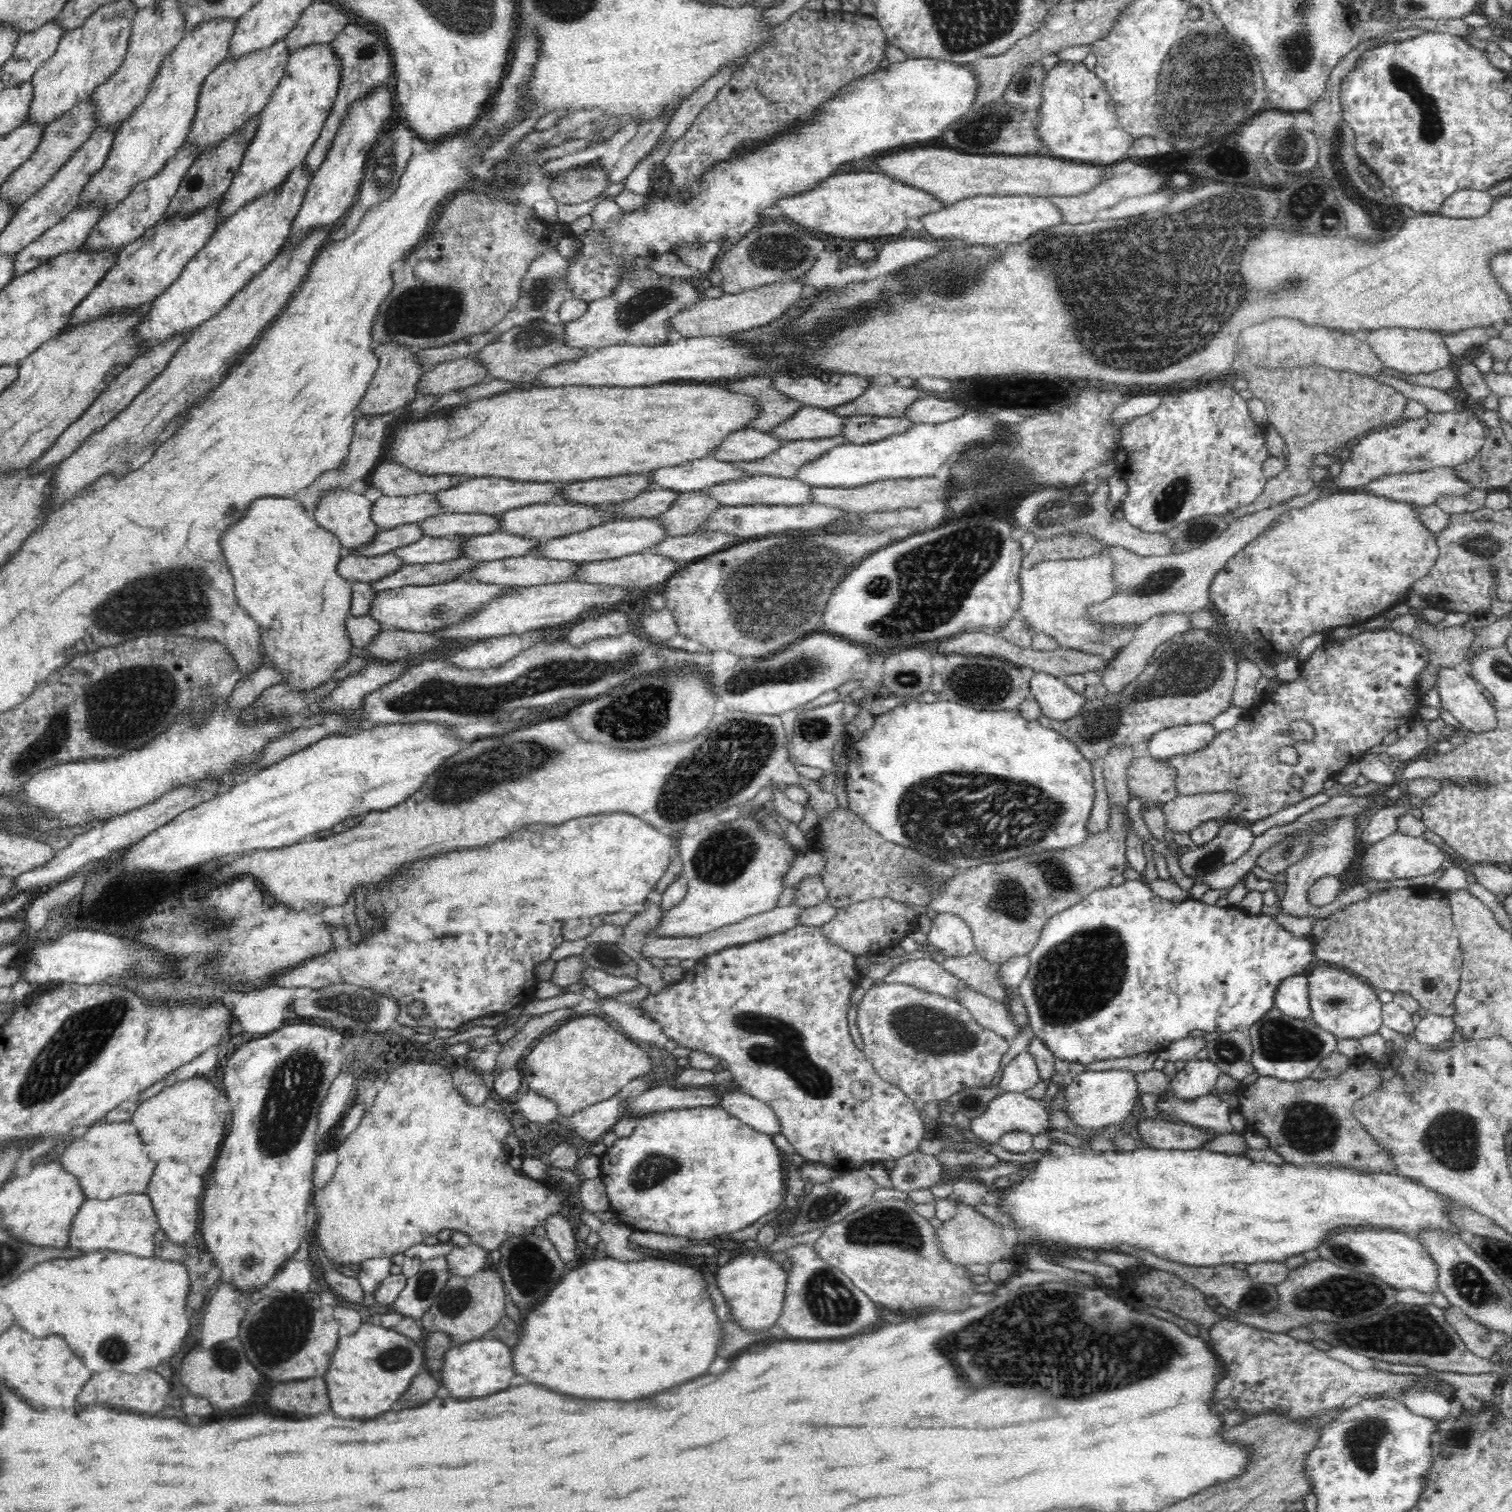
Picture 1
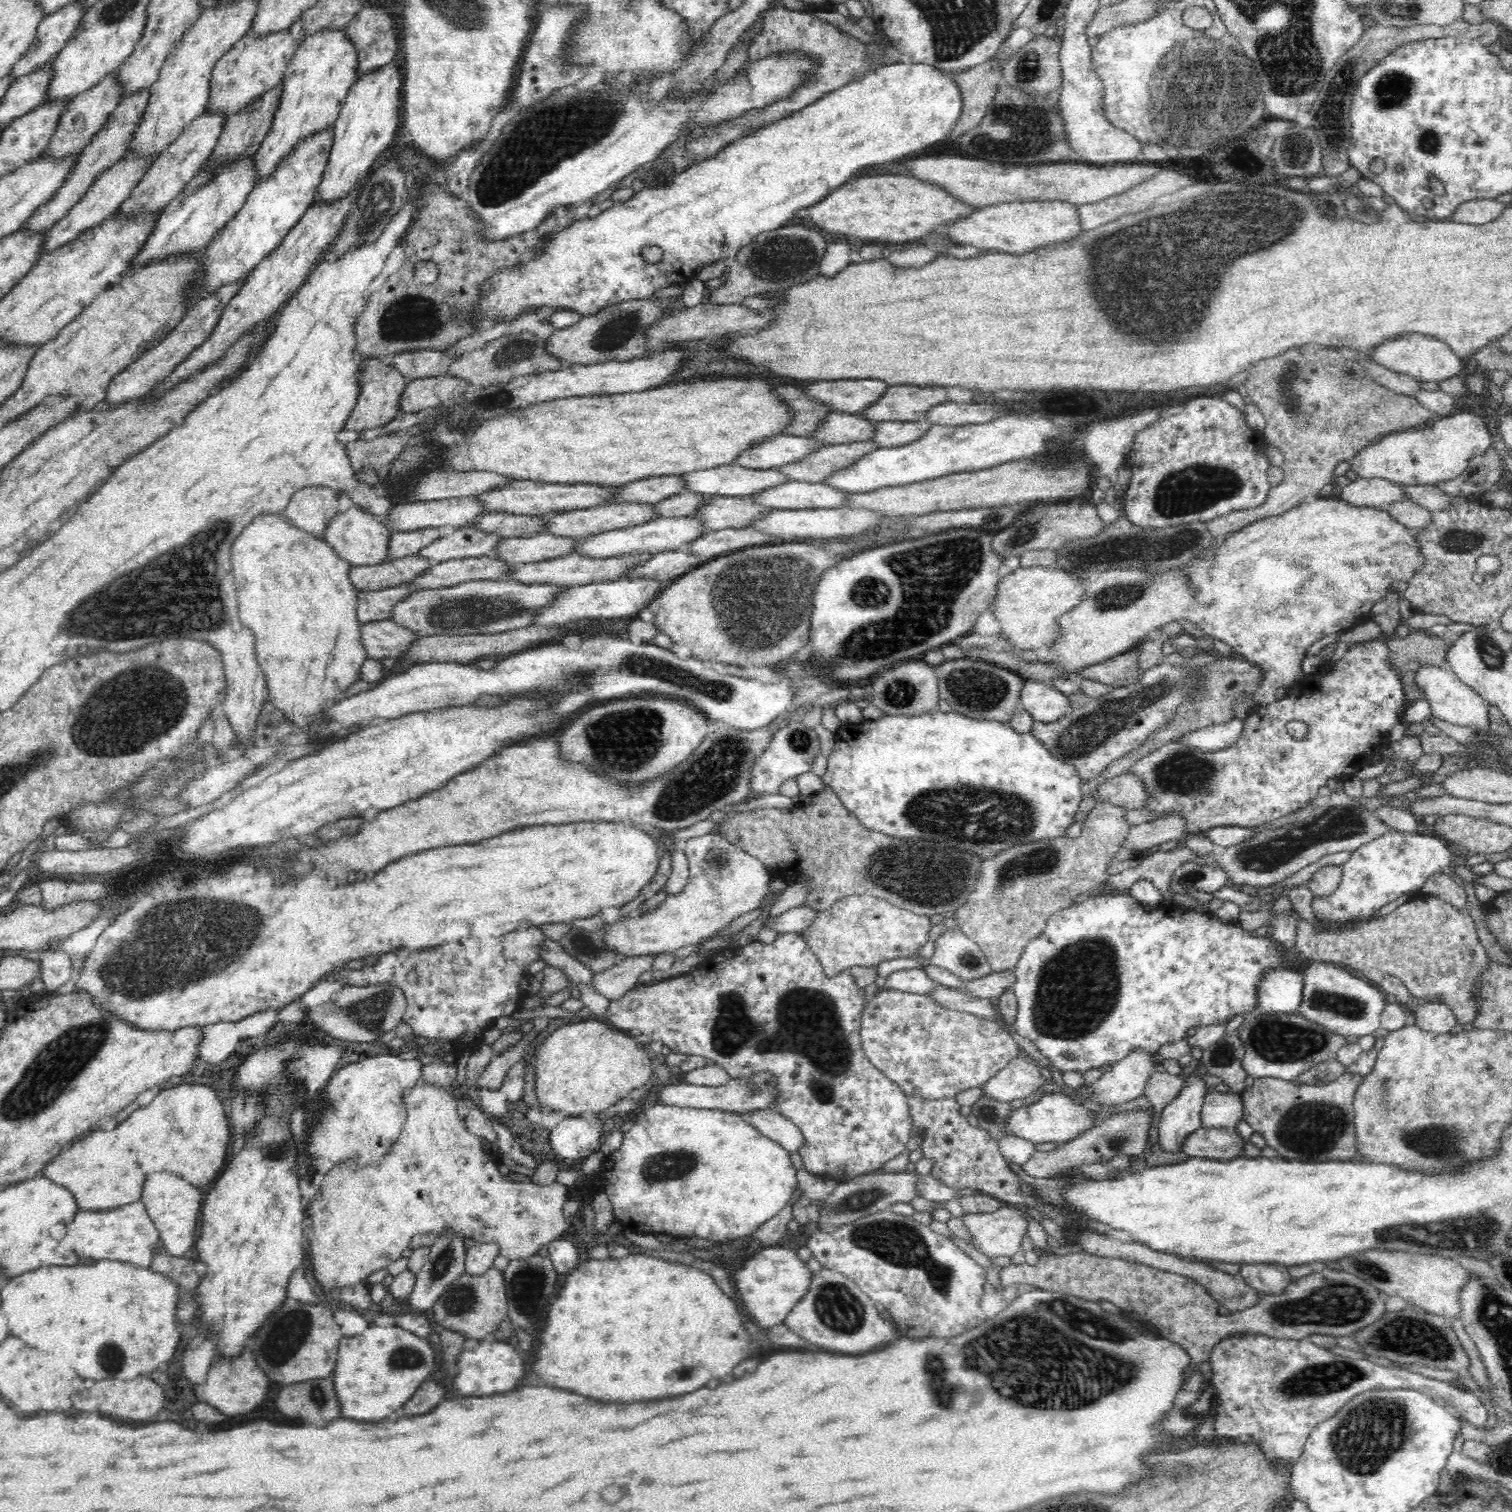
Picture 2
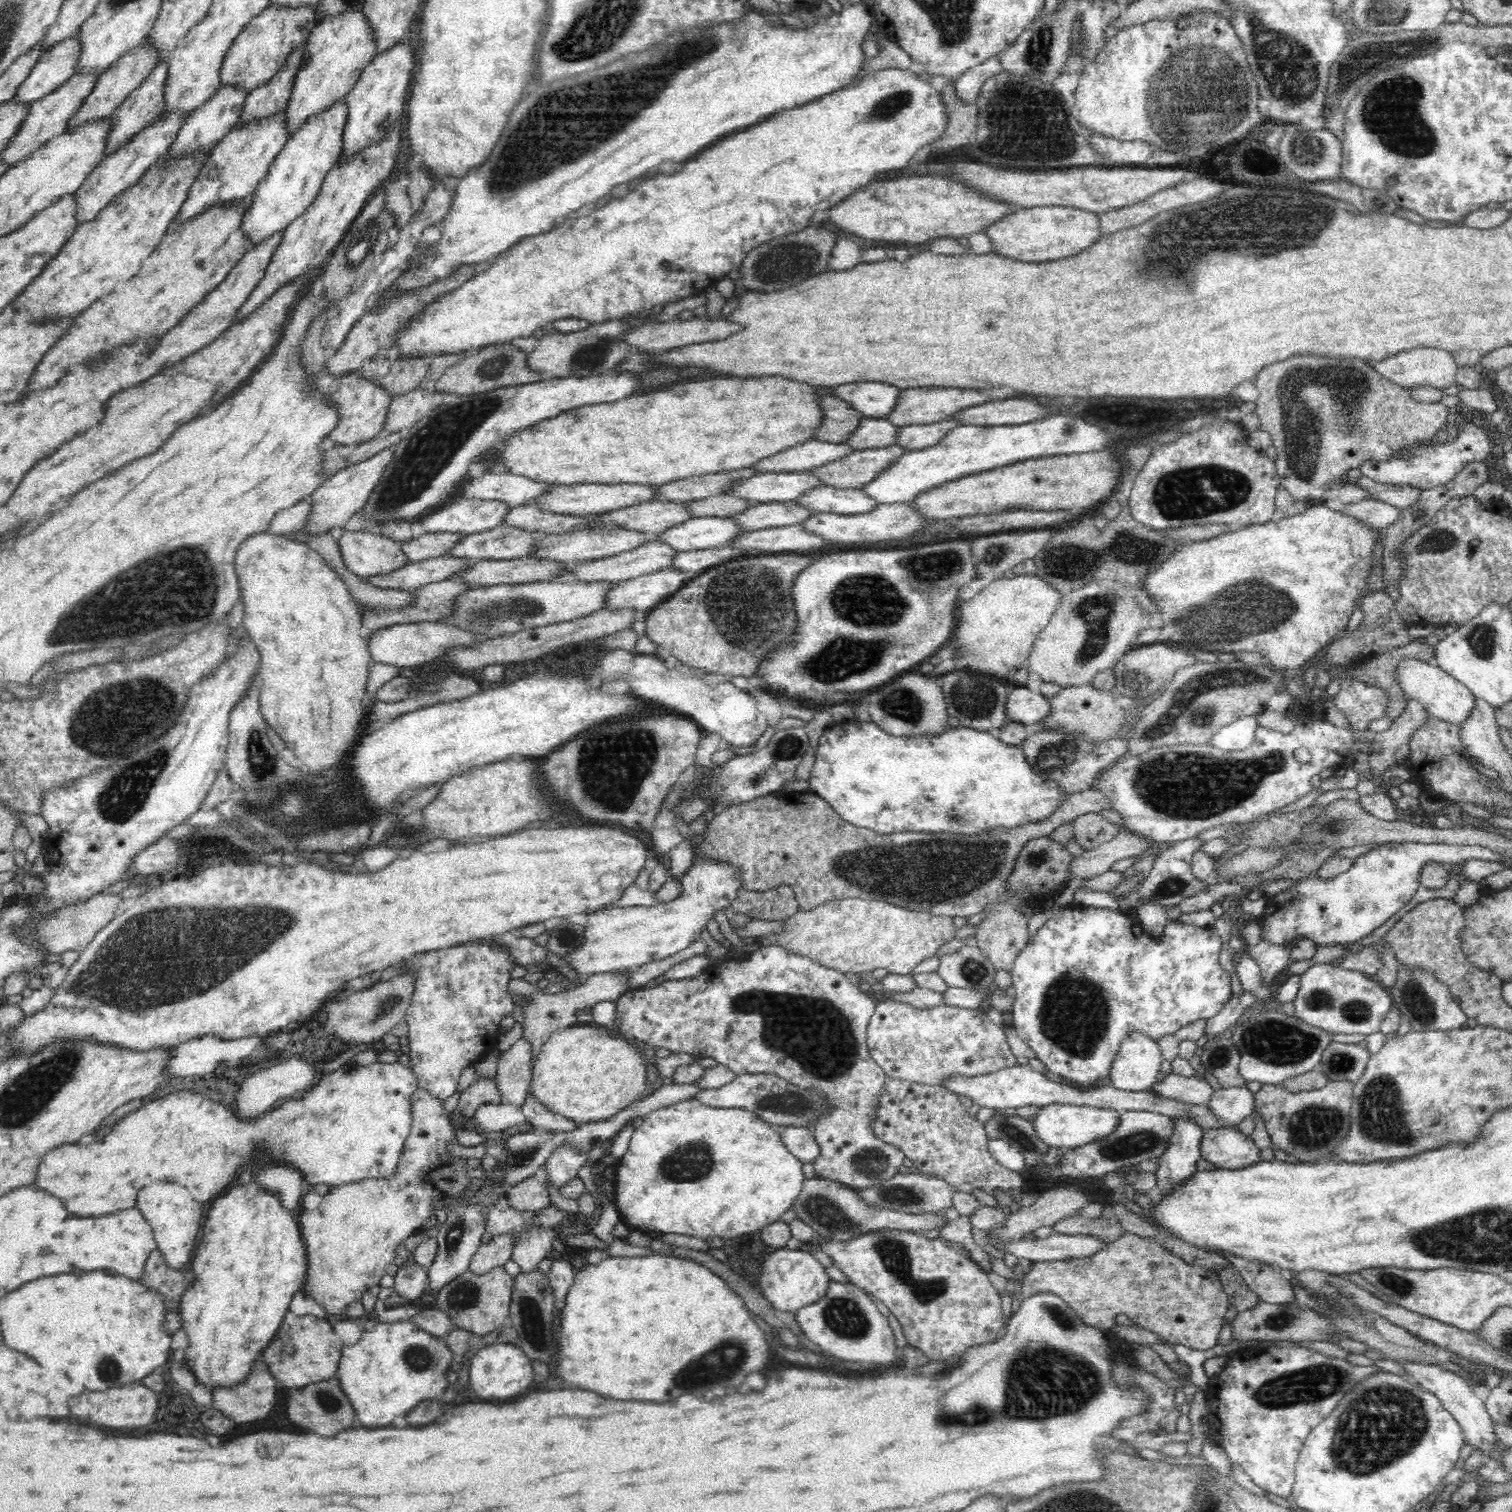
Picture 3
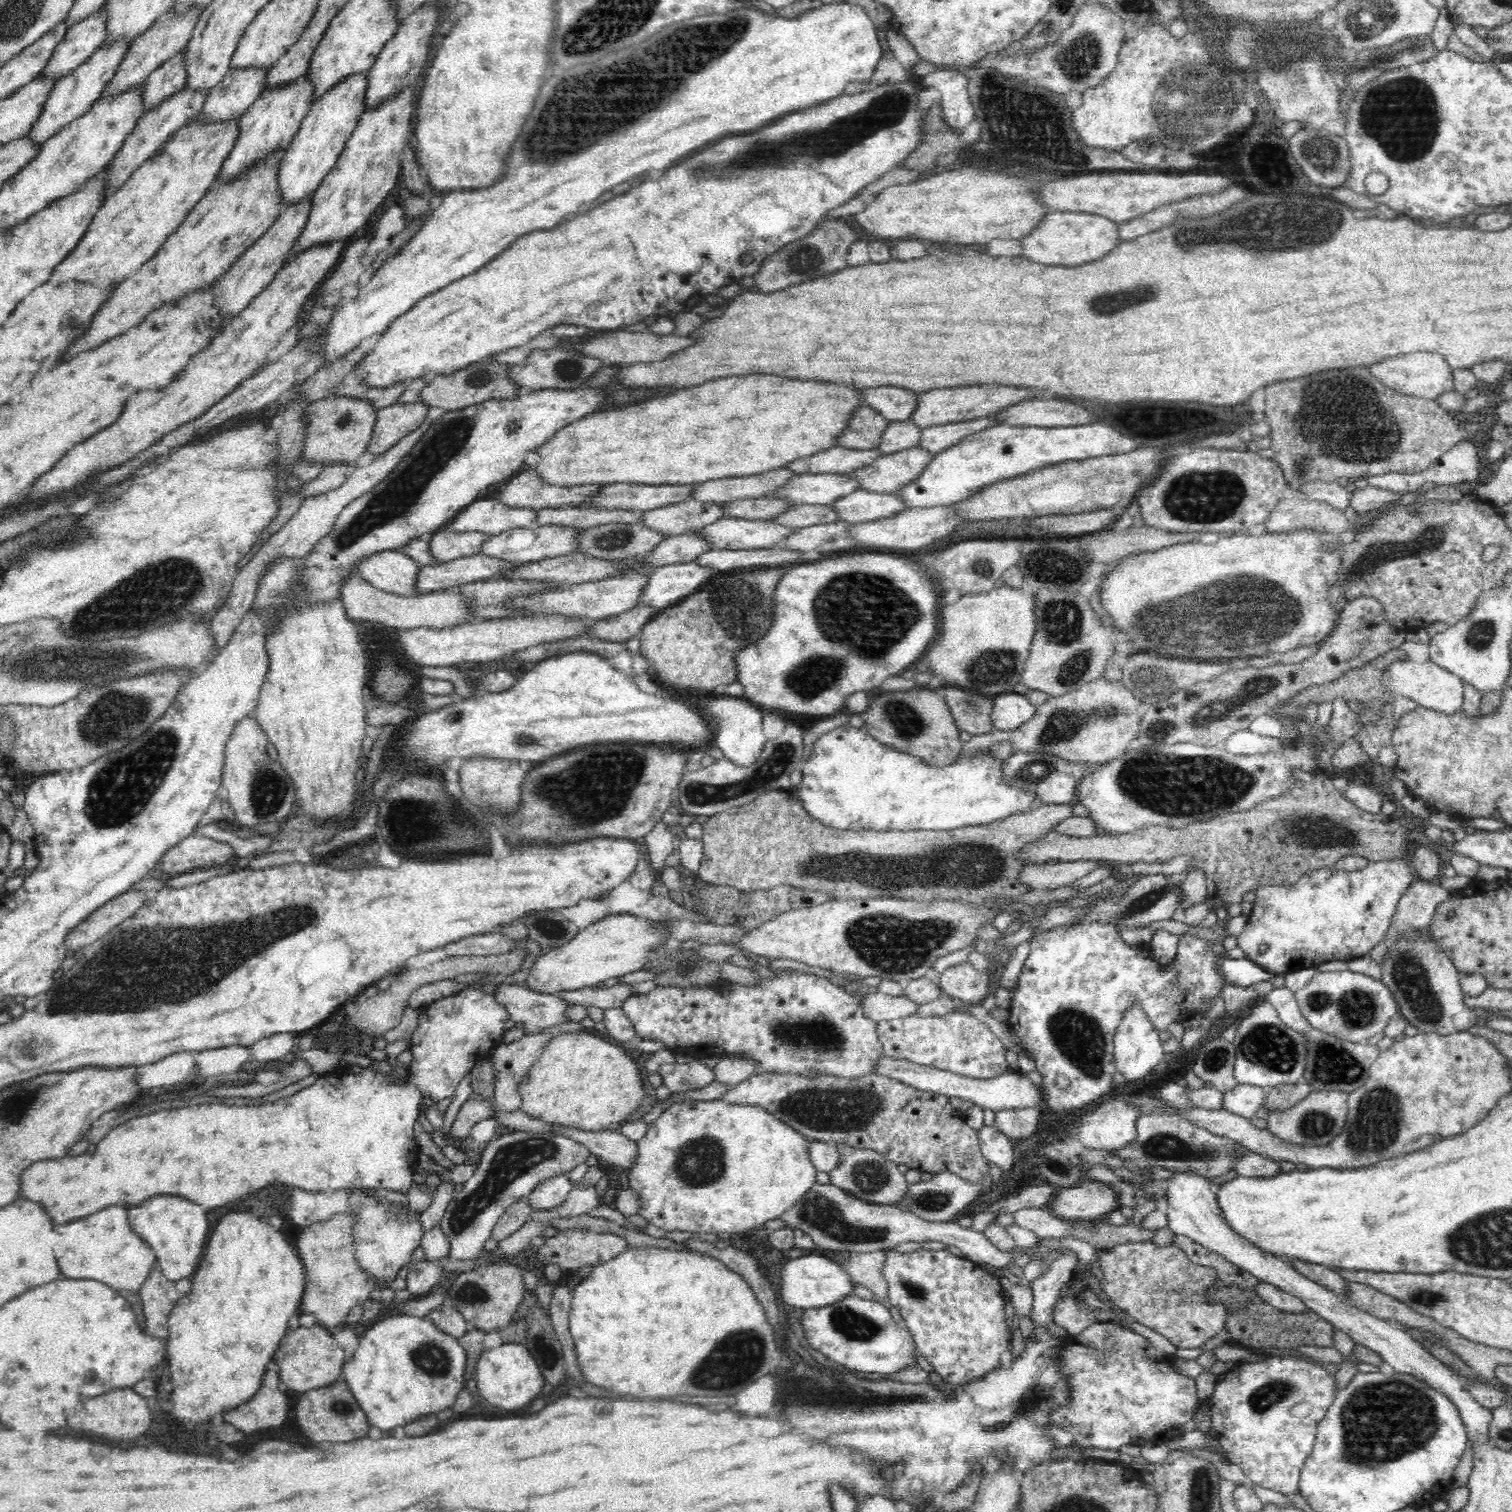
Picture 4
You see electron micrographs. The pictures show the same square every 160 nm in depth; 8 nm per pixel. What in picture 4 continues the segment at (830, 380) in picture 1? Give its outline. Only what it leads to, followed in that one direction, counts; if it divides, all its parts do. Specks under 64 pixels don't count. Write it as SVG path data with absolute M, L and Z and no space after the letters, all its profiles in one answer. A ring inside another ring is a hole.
M870 387L862 391L863 404L877 410L890 422L910 420L918 404L918 393L902 387Z

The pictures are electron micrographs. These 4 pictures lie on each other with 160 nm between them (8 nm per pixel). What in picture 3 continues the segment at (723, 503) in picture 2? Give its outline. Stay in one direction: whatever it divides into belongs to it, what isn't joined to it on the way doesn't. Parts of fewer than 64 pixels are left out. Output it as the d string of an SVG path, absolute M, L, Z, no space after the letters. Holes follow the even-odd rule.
M796 502L754 503L731 519L741 530L759 531L767 528L798 525L812 516L815 510L800 507Z

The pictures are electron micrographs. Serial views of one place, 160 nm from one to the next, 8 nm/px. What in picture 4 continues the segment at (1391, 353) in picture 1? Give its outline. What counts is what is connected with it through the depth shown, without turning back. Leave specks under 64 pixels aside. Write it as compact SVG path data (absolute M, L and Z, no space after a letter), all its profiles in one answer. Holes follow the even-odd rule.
M1428 351L1396 356L1392 360L1384 360L1384 362L1369 366L1369 370L1382 384L1389 386L1392 390L1416 396L1416 398L1434 401L1446 391L1454 391L1455 387L1453 370L1447 364L1444 356Z

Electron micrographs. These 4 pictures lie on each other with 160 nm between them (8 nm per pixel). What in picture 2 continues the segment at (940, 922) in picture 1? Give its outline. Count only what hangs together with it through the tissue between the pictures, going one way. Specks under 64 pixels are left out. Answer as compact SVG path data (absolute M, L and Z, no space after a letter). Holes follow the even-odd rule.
M947 929L935 940L933 956L928 959L928 964L940 966L956 975L956 978L965 982L978 980L981 976L991 975L995 971L988 964L981 948L968 938L960 929Z

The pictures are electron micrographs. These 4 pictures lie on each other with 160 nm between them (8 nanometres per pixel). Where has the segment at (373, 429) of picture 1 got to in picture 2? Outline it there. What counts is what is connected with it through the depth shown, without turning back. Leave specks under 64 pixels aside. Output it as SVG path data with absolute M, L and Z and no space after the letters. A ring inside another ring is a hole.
M309 486L295 492L291 496L290 503L282 513L298 529L316 536L316 539L324 539L324 529L326 528L327 522L330 522L330 519L335 517L342 509L348 510L352 506L353 504L350 502L348 496L336 494L333 488Z

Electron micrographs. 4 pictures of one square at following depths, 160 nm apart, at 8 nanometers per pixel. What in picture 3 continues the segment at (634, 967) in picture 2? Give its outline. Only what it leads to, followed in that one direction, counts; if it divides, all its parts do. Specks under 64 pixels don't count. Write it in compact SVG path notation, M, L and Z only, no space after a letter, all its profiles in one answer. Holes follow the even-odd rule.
M633 970L607 972L602 975L589 976L584 984L566 992L548 994L534 993L528 996L530 1002L523 1006L524 1020L522 1022L524 1039L530 1041L532 1047L531 1060L536 1060L540 1054L543 1044L554 1034L554 1032L567 1029L579 1022L576 1012L586 1007L594 1006L600 1001L617 1001L623 993L629 991L629 978ZM528 1091L524 1104L521 1106L526 1120L533 1128L545 1128L549 1132L570 1132L576 1128L572 1119L565 1116L552 1113L542 1103L532 1098L532 1093Z

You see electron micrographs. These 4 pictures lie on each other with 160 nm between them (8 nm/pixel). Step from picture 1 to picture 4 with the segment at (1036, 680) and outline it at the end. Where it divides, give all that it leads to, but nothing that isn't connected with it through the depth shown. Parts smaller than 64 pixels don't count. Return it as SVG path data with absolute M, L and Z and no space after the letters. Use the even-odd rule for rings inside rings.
M1004 693L994 700L991 718L995 730L1015 730L1036 715L1037 707L1022 694Z

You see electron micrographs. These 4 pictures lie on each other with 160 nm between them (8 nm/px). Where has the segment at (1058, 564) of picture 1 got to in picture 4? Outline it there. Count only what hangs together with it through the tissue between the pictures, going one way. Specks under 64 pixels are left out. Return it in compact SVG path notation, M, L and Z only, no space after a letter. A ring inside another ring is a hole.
M1003 585L940 606L940 638L926 650L930 670L948 684L960 686L960 690L966 688L992 697L1012 693L1012 686L1021 682L1028 648L1036 632L1036 620L1032 620L1032 608L1036 608L1034 594Z

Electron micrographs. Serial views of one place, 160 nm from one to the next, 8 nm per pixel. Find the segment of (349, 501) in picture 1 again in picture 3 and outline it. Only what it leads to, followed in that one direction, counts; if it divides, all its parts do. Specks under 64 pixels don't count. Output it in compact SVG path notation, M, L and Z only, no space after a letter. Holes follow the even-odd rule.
M344 530L339 549L346 568L362 578L388 575L410 563L400 541L370 531Z

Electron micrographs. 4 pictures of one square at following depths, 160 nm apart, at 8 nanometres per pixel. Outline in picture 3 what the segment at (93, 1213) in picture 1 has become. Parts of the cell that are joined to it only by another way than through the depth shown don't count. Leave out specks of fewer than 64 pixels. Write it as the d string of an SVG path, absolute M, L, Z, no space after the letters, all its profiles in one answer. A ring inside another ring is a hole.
M124 1210L98 1217L72 1216L64 1220L66 1230L58 1236L66 1262L82 1270L114 1270L128 1278L141 1278L147 1258L157 1249L153 1230L139 1210Z

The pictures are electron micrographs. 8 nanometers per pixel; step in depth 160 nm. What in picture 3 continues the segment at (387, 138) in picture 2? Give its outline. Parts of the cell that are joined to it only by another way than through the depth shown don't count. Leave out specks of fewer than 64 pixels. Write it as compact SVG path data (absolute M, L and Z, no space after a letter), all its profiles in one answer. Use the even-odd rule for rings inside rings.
M396 44L376 55L362 71L354 88L345 98L347 103L347 123L344 127L343 150L340 157L353 156L368 144L376 144L384 138L386 126L400 120L406 106L408 84L413 80L414 52L408 44Z

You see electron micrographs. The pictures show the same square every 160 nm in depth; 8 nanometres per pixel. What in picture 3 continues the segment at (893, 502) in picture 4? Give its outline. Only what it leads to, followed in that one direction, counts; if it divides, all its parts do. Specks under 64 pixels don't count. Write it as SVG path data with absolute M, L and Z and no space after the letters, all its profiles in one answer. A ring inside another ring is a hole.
M822 485L801 494L794 502L815 512L862 514L874 510L878 503L861 489L834 488Z

